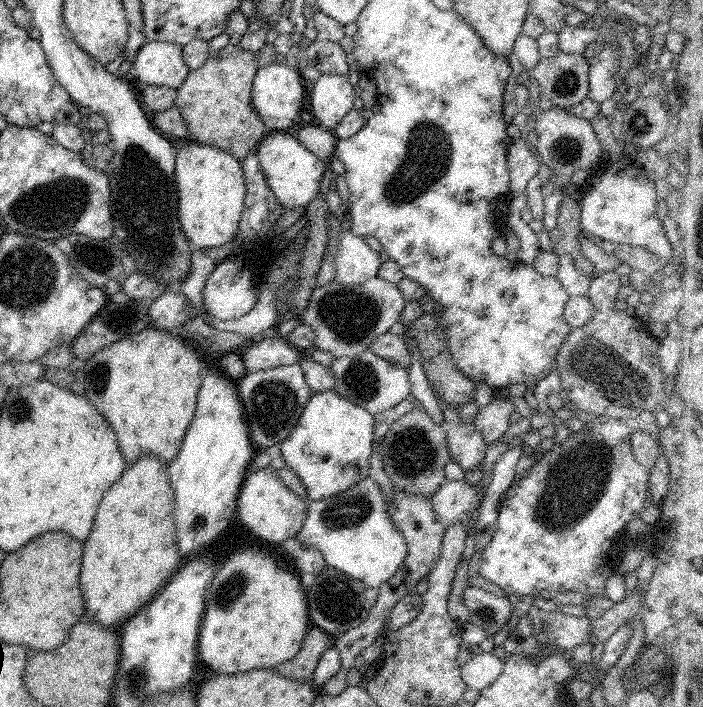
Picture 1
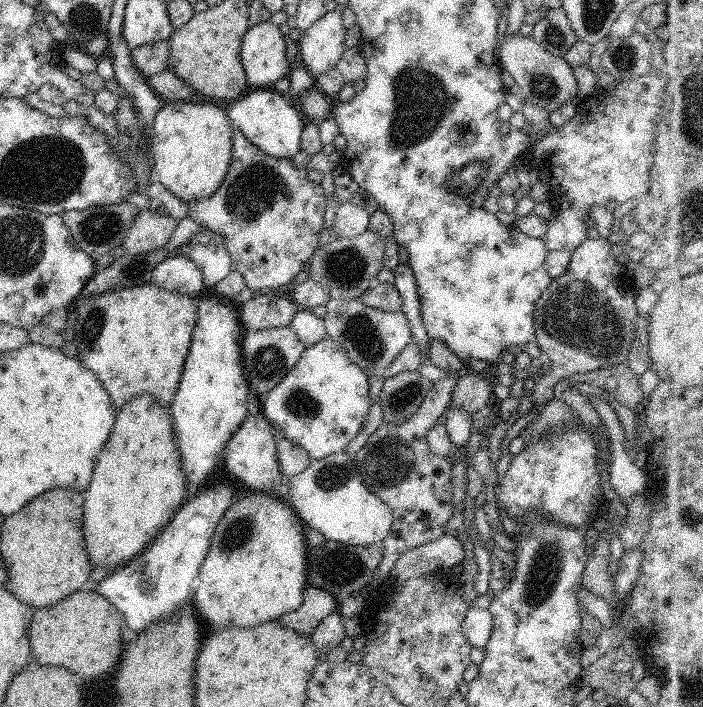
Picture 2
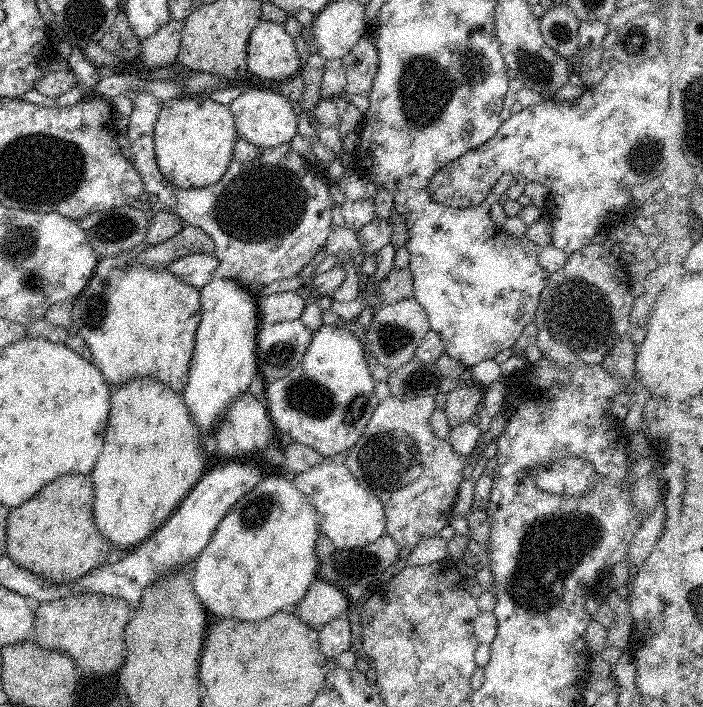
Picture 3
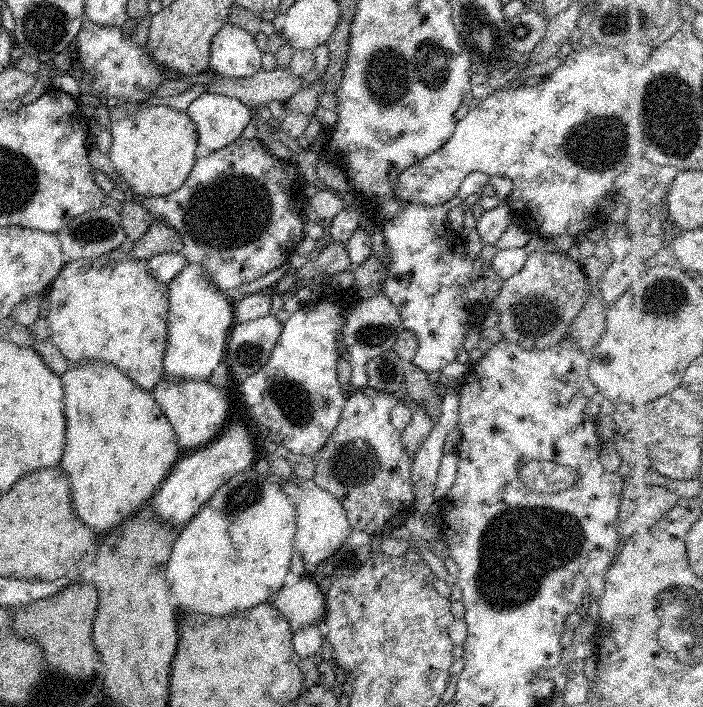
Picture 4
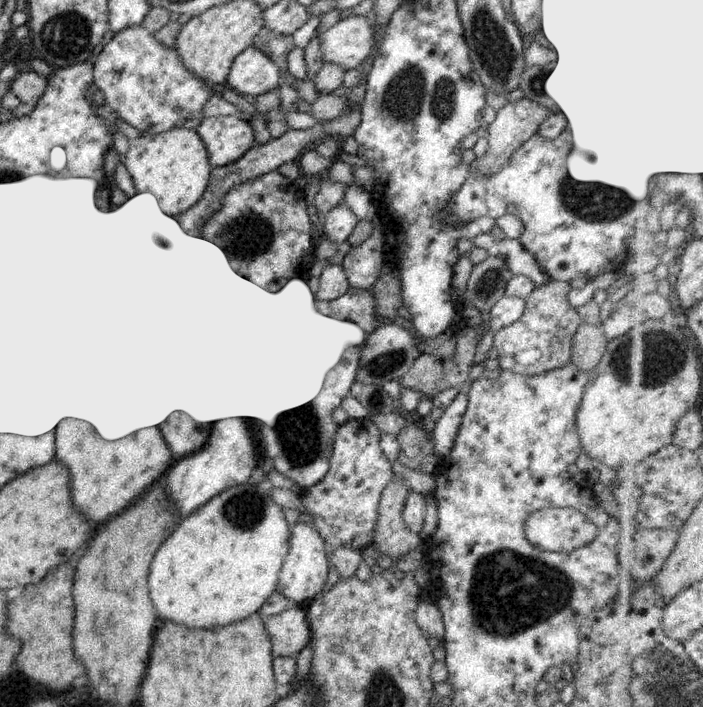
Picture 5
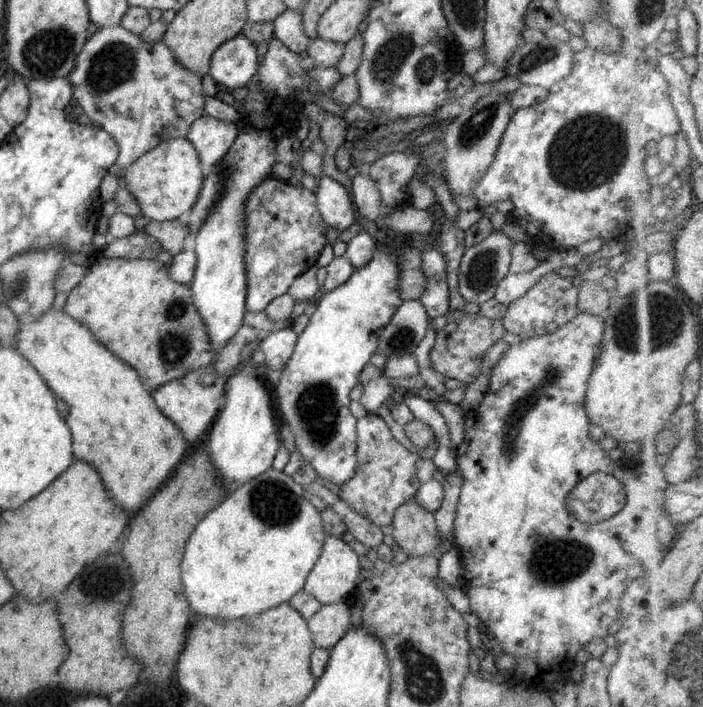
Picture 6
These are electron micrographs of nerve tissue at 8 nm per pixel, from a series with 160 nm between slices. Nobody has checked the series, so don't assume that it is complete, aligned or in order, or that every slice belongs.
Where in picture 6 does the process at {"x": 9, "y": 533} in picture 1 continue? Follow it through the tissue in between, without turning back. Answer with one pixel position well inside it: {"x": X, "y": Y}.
{"x": 6, "y": 424}

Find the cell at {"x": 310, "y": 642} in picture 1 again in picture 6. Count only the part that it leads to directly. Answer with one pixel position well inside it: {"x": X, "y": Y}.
{"x": 330, "y": 624}

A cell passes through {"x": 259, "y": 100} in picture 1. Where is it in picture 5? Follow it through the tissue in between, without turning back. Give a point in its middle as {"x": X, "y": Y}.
{"x": 252, "y": 73}

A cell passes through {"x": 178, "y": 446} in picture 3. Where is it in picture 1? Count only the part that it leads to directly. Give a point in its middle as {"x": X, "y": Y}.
{"x": 131, "y": 552}

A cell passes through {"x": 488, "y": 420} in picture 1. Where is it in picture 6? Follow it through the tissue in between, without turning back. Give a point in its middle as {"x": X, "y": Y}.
{"x": 415, "y": 531}

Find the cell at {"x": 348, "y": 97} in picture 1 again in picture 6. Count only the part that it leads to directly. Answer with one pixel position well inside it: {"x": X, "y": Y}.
{"x": 344, "y": 19}

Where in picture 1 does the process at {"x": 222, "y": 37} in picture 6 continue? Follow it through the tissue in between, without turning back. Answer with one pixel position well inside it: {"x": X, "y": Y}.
{"x": 216, "y": 101}

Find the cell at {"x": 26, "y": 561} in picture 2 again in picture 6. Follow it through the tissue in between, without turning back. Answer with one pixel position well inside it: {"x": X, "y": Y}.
{"x": 41, "y": 546}

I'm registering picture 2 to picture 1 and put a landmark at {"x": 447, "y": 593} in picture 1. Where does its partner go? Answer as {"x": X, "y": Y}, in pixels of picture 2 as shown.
{"x": 439, "y": 553}

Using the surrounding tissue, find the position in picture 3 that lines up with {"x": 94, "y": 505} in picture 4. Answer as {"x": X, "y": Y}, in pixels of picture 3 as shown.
{"x": 128, "y": 497}

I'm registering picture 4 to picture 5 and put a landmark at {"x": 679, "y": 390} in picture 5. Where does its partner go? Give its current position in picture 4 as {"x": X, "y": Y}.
{"x": 683, "y": 333}

